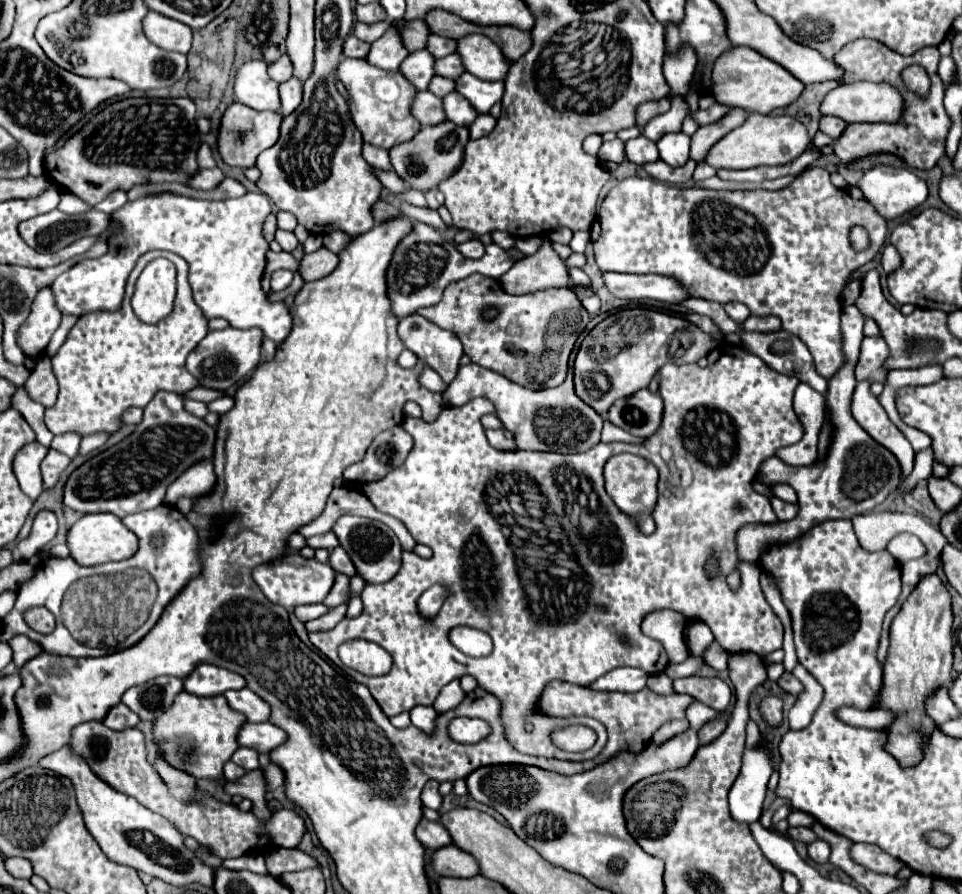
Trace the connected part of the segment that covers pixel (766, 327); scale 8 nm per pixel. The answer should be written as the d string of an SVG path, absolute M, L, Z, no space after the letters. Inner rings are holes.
M750 316L744 322L746 330L756 330L756 332L774 332L780 330L780 320L778 316Z

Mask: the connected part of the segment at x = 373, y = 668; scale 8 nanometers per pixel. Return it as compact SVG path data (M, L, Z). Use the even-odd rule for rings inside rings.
M348 640L338 648L340 660L366 676L382 676L392 668L392 658L378 644L368 640Z

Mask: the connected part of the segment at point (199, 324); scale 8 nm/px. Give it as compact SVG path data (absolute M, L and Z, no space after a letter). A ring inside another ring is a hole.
M146 252L127 280L124 304L118 312L90 312L78 318L76 326L52 358L52 369L60 384L58 402L46 410L52 434L74 432L78 436L88 436L106 432L112 436L122 428L122 414L132 406L144 408L156 392L166 390L182 396L200 386L184 364L190 348L196 348L196 344L208 334L208 320L192 302L194 298L188 282L188 270L186 261L172 252ZM154 258L172 260L176 277L184 277L184 280L178 278L174 310L158 324L144 324L132 312L130 298L140 272Z

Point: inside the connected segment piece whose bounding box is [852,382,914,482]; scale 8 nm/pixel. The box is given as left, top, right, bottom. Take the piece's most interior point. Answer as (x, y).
(870, 415)

